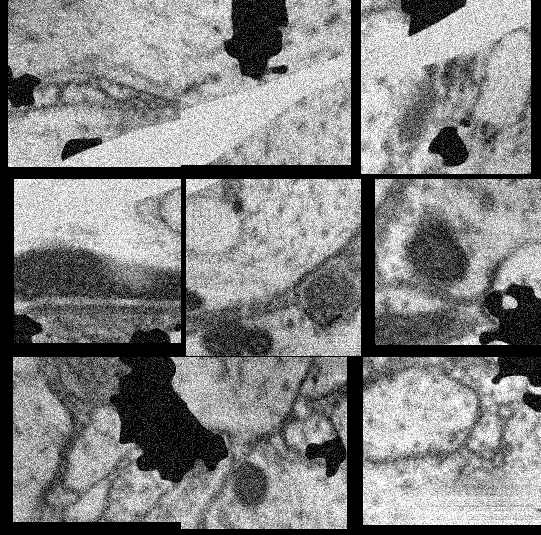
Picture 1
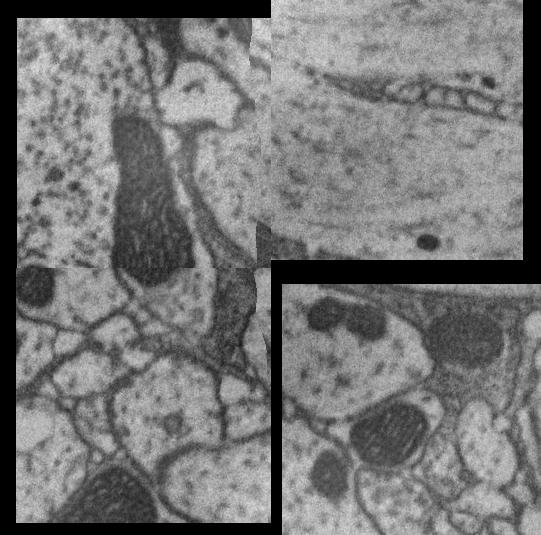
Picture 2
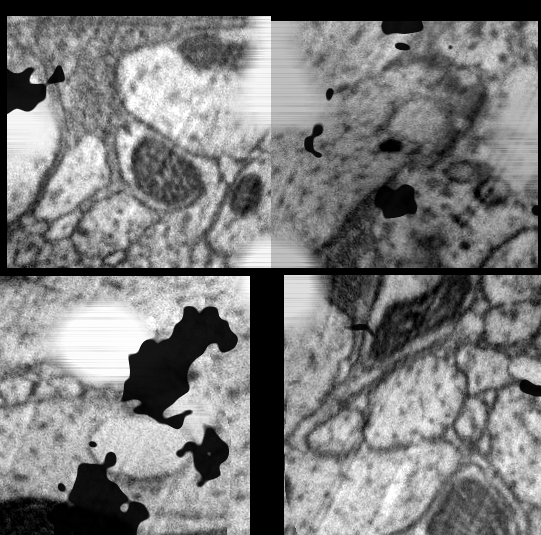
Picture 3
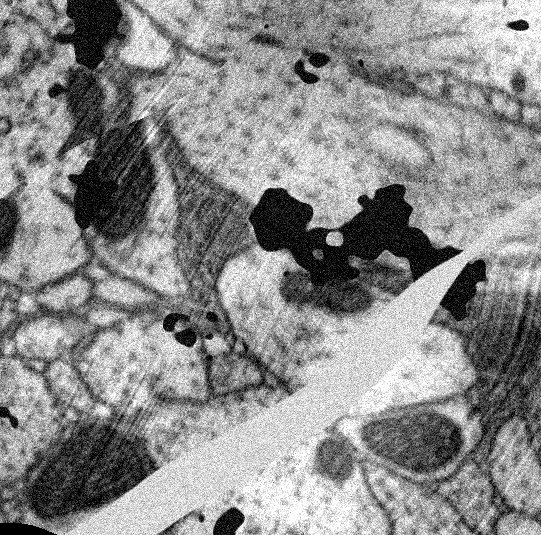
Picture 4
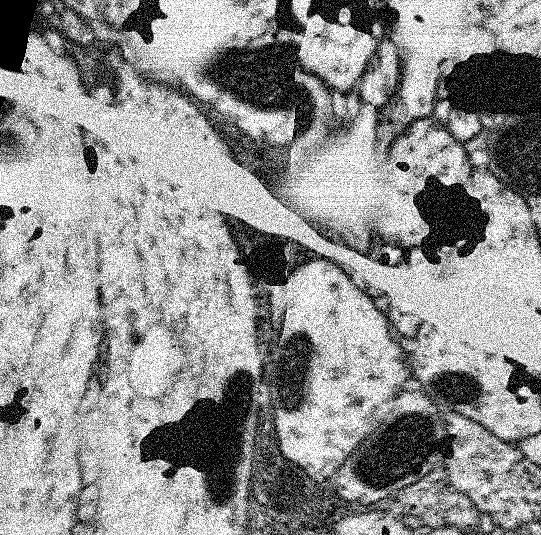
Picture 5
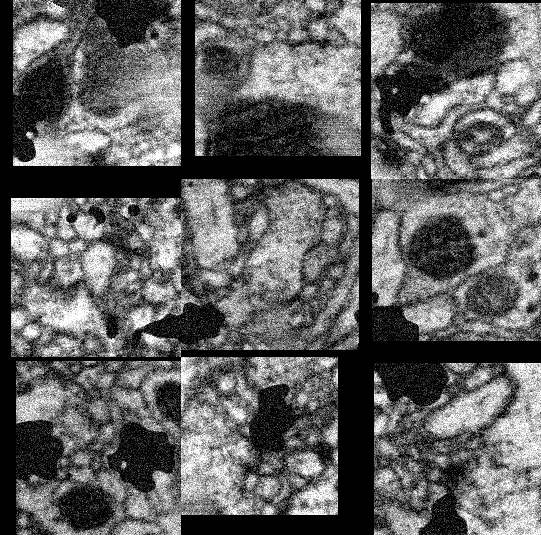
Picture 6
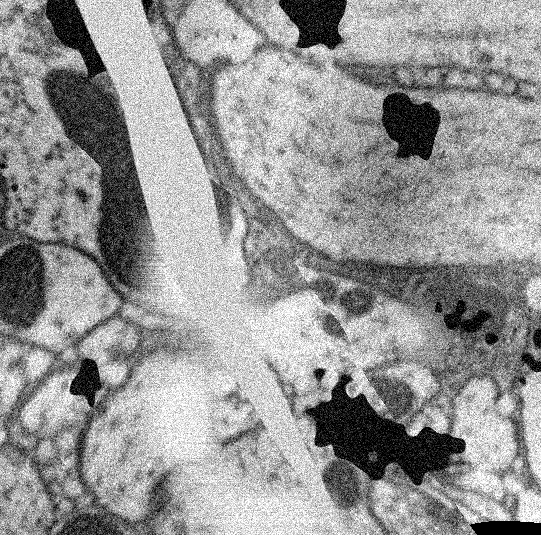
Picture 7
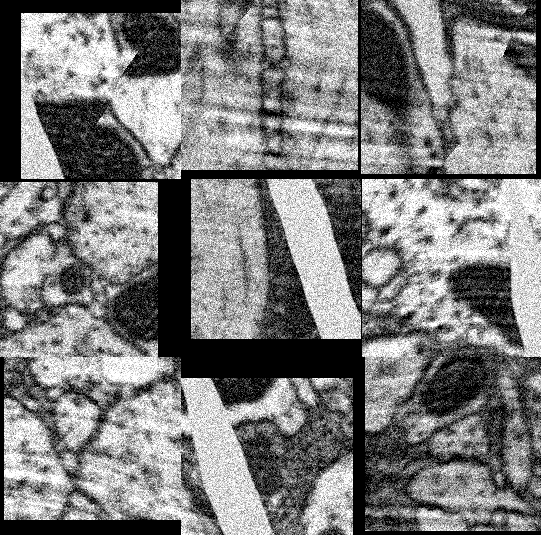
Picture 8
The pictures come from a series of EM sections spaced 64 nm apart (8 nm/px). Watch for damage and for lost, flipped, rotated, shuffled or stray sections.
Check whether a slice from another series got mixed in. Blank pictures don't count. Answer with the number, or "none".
6

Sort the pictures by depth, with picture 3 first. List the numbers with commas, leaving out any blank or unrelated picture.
3, 1, 5, 4, 2, 7, 8

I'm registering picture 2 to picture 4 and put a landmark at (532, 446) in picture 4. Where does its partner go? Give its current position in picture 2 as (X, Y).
(496, 421)

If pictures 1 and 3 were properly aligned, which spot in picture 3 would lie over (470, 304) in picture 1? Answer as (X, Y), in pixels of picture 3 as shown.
(461, 284)

